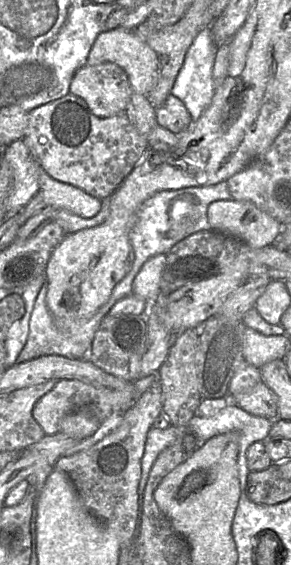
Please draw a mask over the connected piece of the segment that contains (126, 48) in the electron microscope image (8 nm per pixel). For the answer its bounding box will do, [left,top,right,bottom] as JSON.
[87,27,158,96]

